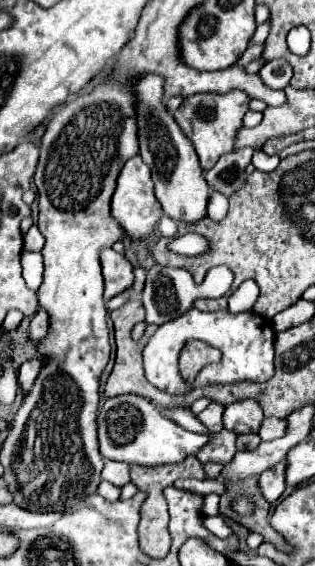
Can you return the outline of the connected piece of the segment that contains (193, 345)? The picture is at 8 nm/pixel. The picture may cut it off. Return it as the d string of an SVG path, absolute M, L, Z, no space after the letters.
M190 340L185 345L185 351L181 351L179 356L179 368L183 379L192 384L202 367L208 362L218 362L220 355L220 350L200 340Z

